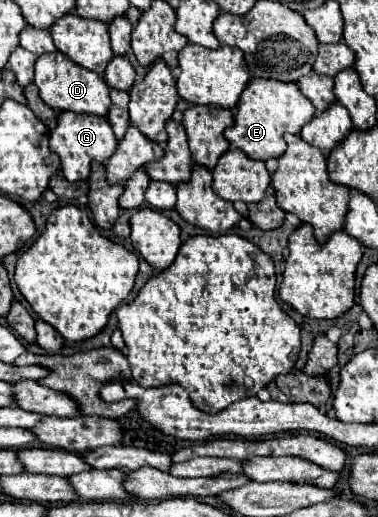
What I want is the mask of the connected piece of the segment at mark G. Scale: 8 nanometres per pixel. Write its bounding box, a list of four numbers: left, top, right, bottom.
[51,113,117,181]

